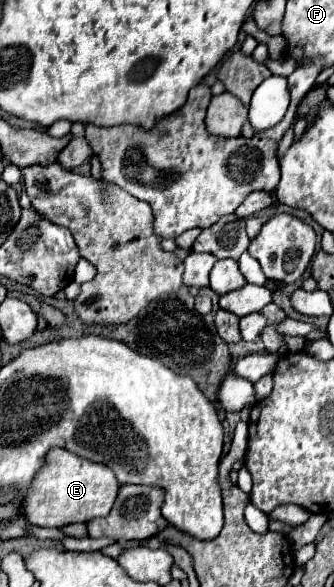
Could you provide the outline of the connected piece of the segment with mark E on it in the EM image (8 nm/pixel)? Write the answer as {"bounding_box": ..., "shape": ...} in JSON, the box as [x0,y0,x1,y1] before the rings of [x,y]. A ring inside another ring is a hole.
{"bounding_box":[23,449,121,527],"shape":[[[51,449],[43,469],[37,473],[31,489],[23,499],[23,513],[31,525],[65,527],[71,523],[87,523],[93,517],[107,517],[121,485],[115,473],[97,461],[87,461],[67,449]]]}

